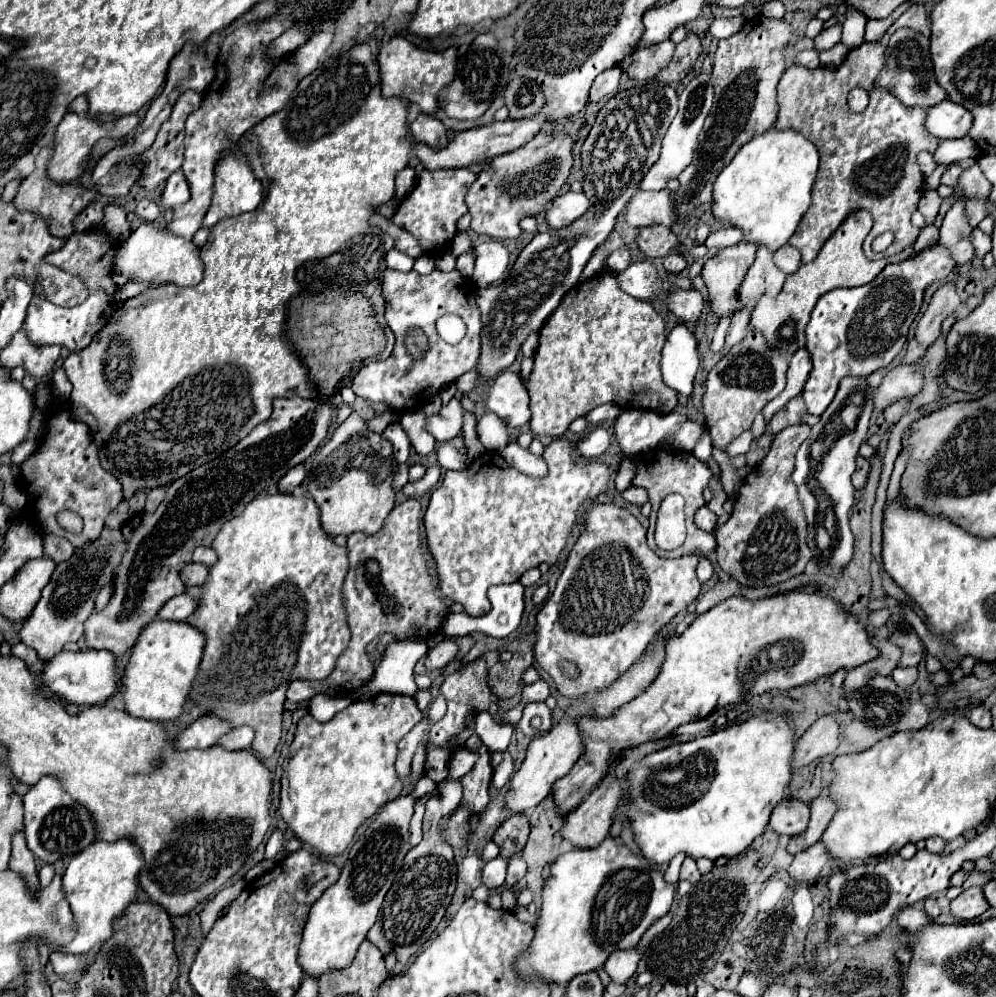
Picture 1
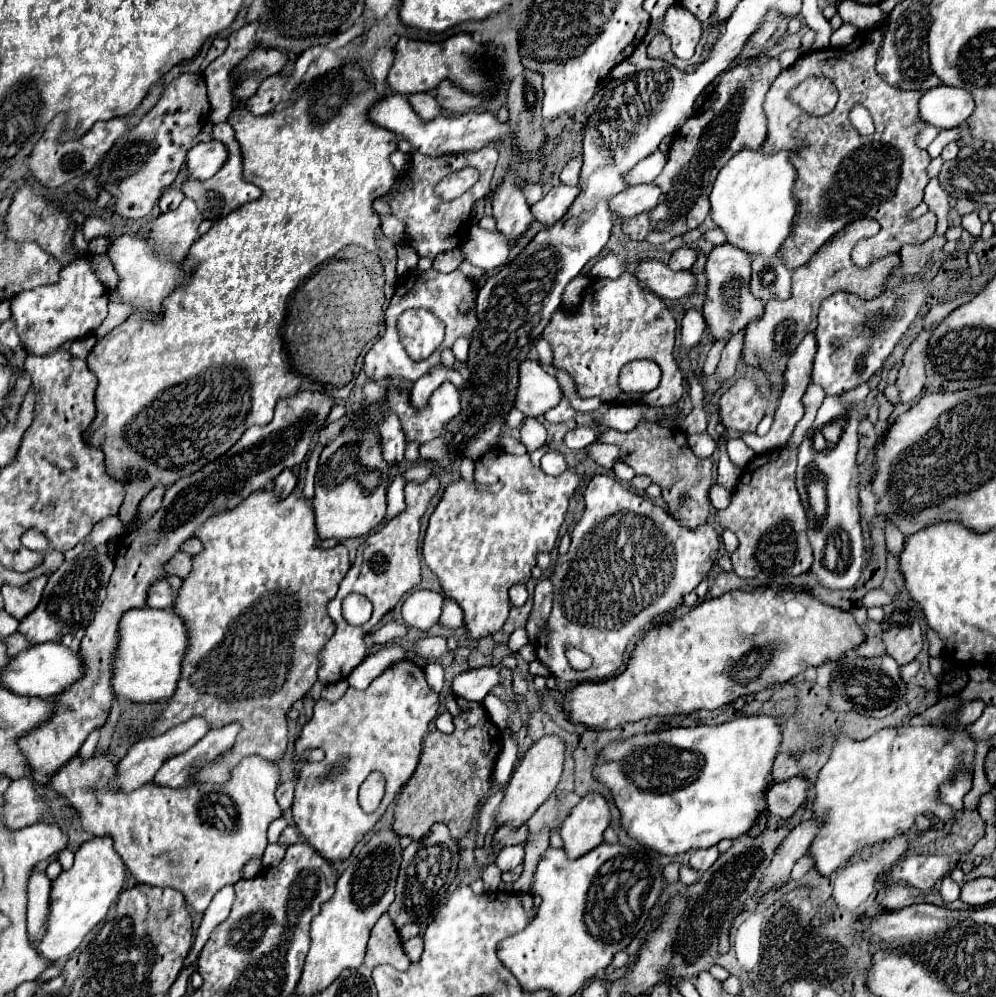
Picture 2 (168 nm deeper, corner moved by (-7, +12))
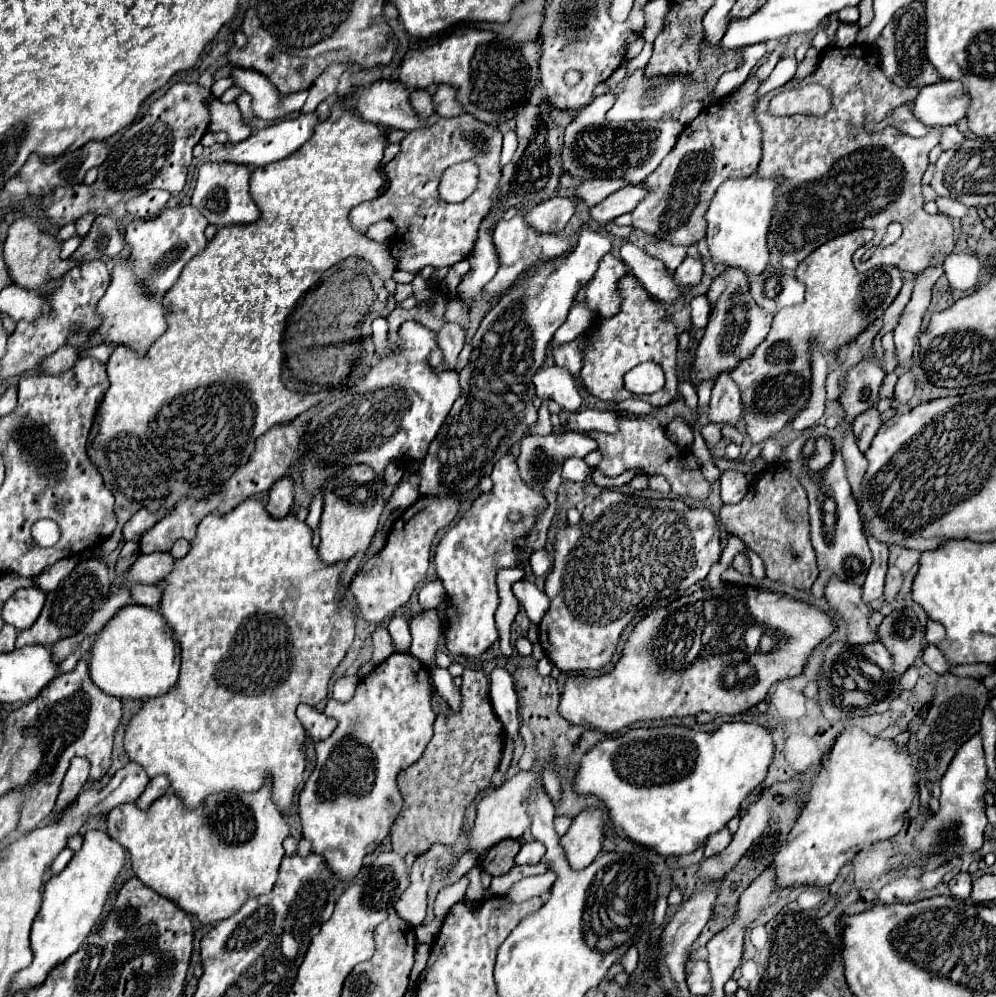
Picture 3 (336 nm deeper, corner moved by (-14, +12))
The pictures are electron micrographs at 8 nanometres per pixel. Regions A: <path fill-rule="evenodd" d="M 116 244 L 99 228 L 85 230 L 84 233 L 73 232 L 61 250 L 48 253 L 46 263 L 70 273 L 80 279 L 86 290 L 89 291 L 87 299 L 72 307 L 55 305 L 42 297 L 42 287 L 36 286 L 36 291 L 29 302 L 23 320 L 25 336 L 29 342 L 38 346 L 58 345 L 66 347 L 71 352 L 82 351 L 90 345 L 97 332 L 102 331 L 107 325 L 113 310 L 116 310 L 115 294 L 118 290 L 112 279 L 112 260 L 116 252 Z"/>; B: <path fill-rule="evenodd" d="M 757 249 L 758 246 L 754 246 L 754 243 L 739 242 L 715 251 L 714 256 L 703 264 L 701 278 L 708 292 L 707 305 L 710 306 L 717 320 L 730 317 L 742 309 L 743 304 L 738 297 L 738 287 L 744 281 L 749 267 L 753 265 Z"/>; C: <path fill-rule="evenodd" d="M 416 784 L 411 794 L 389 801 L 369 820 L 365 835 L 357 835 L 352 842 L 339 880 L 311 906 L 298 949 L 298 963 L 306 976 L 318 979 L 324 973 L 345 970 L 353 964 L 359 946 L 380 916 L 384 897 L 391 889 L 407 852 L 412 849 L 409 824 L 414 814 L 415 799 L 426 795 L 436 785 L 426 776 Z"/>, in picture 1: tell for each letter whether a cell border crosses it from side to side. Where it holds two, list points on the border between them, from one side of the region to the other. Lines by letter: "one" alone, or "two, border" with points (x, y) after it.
A: one
B: one
C: one

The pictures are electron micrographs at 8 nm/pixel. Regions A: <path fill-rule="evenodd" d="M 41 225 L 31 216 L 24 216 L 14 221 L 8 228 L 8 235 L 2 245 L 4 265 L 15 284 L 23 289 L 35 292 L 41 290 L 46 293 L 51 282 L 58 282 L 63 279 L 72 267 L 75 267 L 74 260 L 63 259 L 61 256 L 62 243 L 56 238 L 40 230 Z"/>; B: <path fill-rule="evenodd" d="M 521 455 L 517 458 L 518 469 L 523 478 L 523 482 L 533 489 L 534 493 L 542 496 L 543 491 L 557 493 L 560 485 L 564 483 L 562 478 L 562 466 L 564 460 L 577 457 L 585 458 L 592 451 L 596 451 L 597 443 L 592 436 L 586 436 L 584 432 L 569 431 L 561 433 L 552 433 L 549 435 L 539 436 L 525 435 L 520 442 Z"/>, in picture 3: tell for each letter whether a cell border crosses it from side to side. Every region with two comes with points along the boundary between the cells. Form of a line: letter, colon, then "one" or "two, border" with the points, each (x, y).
A: one
B: one

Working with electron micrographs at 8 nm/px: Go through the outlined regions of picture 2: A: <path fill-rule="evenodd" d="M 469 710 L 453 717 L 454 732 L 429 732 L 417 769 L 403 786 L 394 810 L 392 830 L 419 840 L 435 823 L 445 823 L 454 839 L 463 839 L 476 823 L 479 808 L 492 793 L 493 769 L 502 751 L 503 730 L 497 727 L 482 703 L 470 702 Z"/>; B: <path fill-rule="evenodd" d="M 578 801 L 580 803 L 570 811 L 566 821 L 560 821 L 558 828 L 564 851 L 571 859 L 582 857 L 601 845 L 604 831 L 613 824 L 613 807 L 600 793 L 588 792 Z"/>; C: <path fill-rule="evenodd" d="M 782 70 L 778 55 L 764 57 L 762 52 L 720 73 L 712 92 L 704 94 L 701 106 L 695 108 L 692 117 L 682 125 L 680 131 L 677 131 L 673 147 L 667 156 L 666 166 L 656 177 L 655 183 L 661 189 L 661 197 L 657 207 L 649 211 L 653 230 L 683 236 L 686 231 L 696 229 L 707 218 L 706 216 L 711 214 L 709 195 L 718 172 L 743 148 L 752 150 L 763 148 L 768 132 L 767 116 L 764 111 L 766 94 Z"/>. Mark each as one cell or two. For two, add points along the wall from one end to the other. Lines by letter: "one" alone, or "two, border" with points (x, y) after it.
A: one
B: one
C: one

